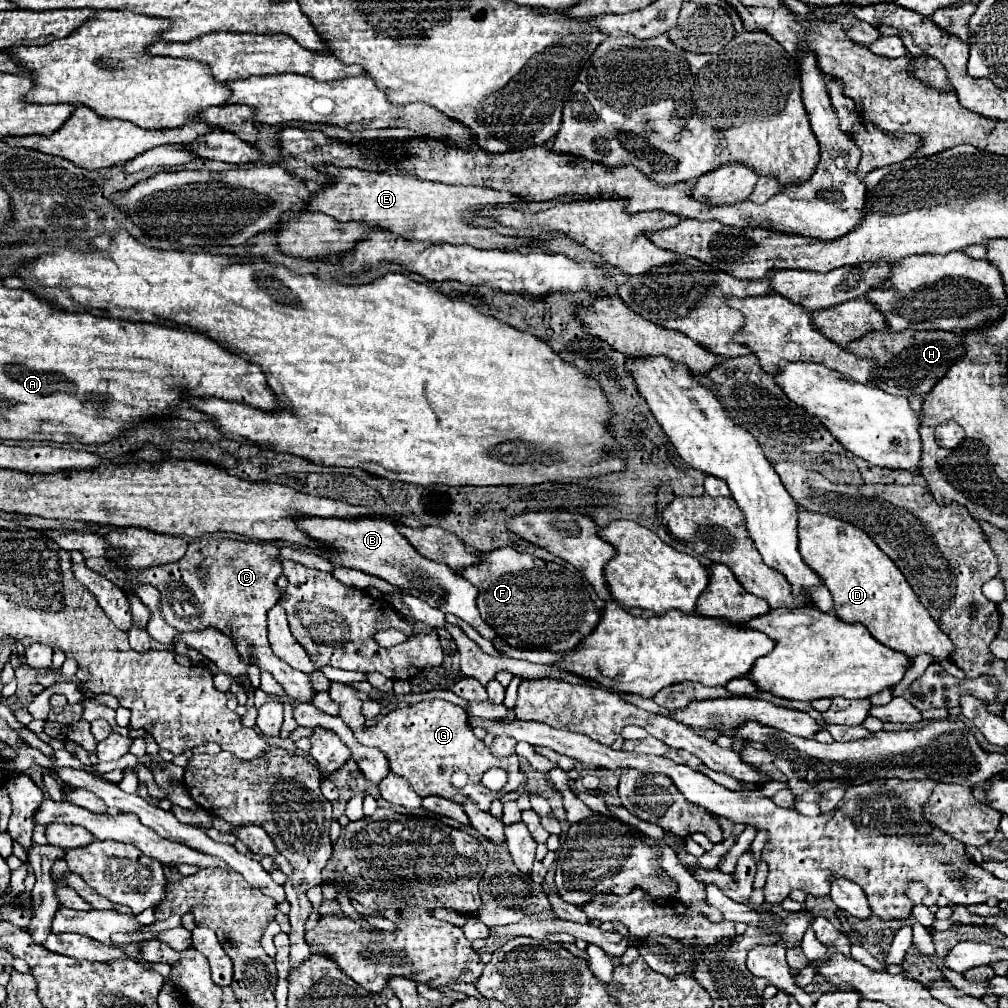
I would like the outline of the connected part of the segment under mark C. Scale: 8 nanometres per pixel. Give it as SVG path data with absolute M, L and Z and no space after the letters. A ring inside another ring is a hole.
M47 531L47 535L67 551L81 551L85 563L93 571L105 575L109 581L113 581L115 585L119 585L119 589L127 593L135 593L135 587L139 583L157 587L161 593L159 611L163 619L177 631L203 631L203 627L219 627L219 631L223 631L223 635L231 635L233 641L247 641L253 647L251 655L257 659L259 669L271 673L289 697L301 699L303 703L311 703L315 693L309 685L309 677L277 659L267 641L267 611L281 597L281 591L275 583L281 575L277 545L205 535L189 541L189 549L183 559L167 565L139 569L133 579L127 579L127 571L119 569L121 553L111 559L111 545L105 543L101 535L89 531L67 535L61 531Z

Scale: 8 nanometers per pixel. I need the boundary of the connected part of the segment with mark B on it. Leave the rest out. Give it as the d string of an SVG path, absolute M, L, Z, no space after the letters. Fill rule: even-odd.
M293 515L299 529L303 529L311 539L321 545L325 557L337 567L349 567L363 571L367 575L375 575L401 591L407 591L431 607L441 609L443 613L453 613L473 629L477 629L485 639L495 639L495 631L481 619L475 599L479 591L467 579L459 577L447 565L435 563L415 551L415 547L399 535L393 521L383 517L357 517L357 519L339 519L339 517L307 517Z

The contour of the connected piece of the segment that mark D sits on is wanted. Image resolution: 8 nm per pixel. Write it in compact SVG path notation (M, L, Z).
M801 511L799 553L831 591L833 609L841 621L865 625L879 643L907 655L911 661L917 655L927 653L933 657L933 663L941 663L955 651L955 645L931 619L907 579L903 579L903 573L873 543L873 539L855 525L835 517Z

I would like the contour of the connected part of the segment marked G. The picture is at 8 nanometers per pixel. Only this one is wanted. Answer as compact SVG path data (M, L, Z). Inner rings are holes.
M331 683L329 697L339 705L339 717L353 731L355 739L361 745L379 749L389 761L389 771L393 775L405 777L409 781L411 789L419 797L437 795L437 797L451 799L459 805L473 801L479 805L481 811L489 811L489 805L495 799L501 799L505 793L527 791L527 777L519 769L519 757L509 755L509 757L499 759L499 757L491 755L491 751L485 747L485 743L473 735L473 729L467 723L465 709L461 709L453 703L433 699L433 701L421 701L417 705L407 707L407 717L401 717L401 721L391 721L391 739L387 739L387 725L383 727L383 725L367 725L365 723L365 717L361 713L361 701L357 699L355 689L351 689L349 685L343 685L343 683ZM491 767L501 767L509 775L505 789L499 793L489 791L481 783L483 773ZM459 771L467 775L467 783L463 787L455 787L451 783L451 777Z

